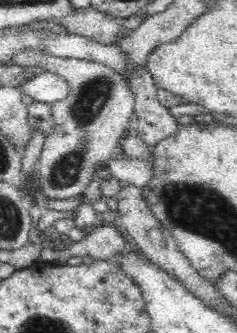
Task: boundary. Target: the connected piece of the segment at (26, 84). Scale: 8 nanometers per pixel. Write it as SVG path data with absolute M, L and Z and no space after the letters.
M44 70L36 76L27 77L18 87L25 96L30 96L36 102L44 102L49 105L56 99L64 98L68 92L66 80L48 70Z

